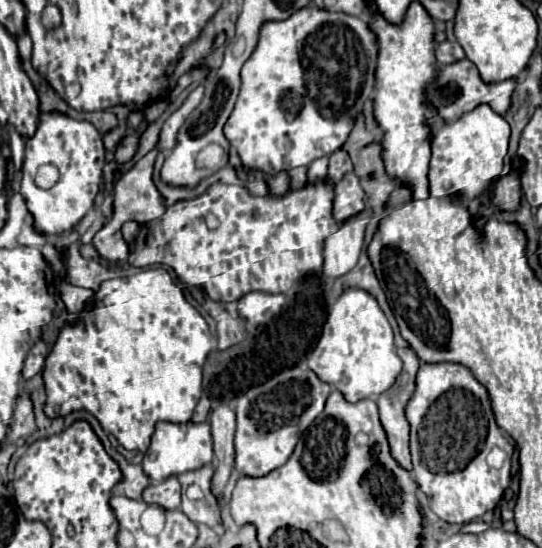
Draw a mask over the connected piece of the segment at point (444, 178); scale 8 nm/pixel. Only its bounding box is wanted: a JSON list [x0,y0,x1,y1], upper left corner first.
[428,104,510,202]

